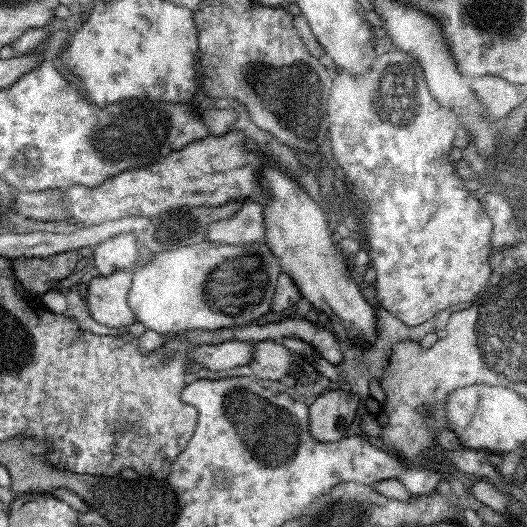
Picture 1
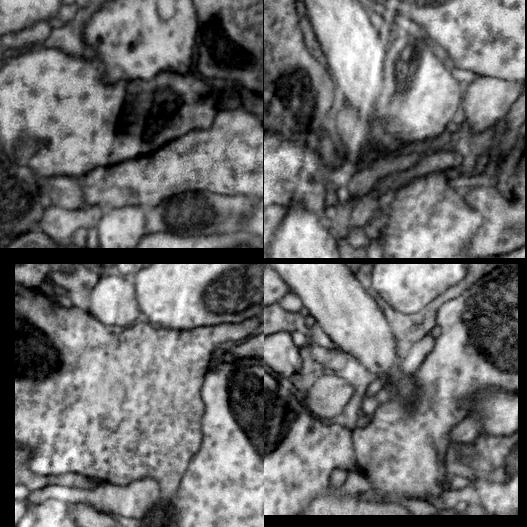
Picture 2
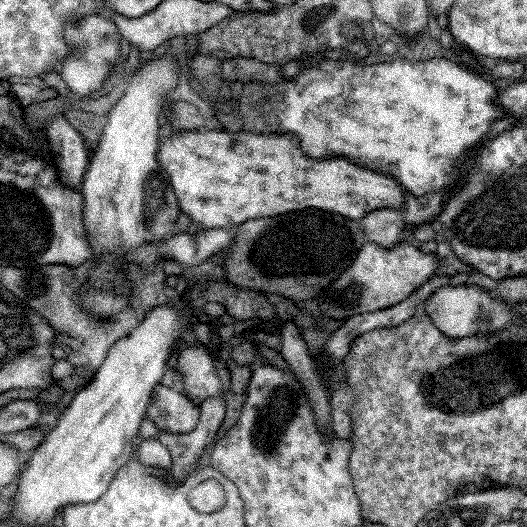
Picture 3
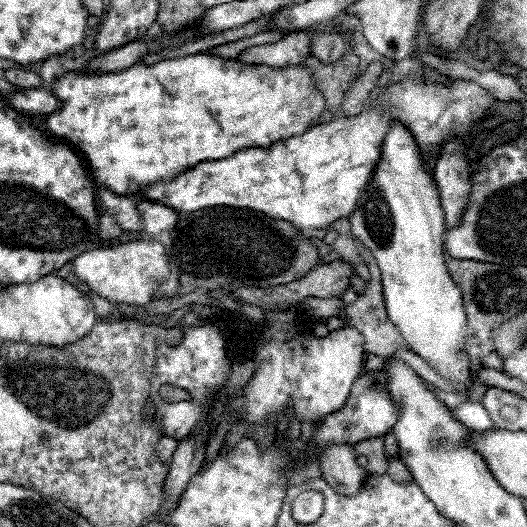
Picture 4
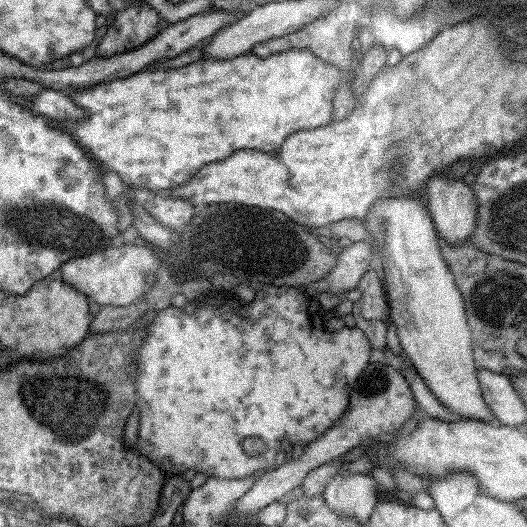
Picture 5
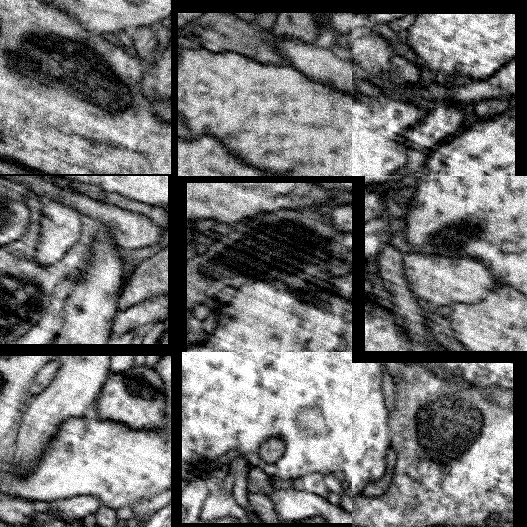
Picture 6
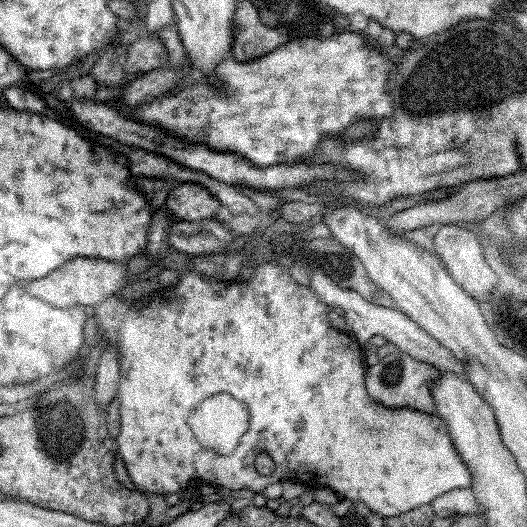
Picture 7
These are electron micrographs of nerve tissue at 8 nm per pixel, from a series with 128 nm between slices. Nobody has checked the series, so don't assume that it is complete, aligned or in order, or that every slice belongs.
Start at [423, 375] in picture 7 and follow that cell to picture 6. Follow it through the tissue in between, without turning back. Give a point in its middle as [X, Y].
[135, 398]

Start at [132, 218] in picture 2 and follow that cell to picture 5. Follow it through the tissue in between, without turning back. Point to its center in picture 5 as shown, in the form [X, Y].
[175, 213]

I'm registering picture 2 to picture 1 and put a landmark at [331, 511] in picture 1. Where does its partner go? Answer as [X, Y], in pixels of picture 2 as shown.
[322, 499]

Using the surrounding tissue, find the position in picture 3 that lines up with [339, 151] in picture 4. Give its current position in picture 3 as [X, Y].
[187, 151]

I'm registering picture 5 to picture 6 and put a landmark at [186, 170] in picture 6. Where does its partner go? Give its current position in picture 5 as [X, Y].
[342, 158]

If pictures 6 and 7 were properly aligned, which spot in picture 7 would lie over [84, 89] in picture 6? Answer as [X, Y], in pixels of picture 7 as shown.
[437, 91]

